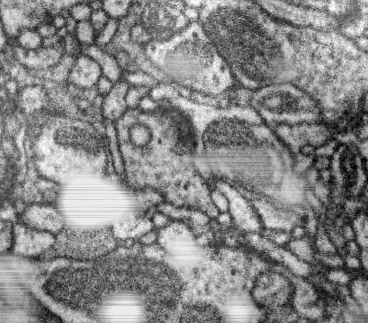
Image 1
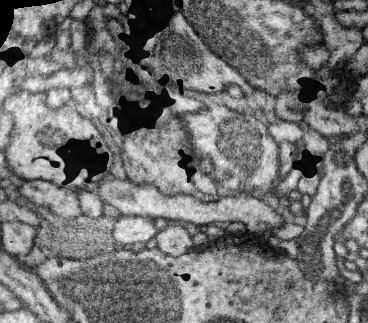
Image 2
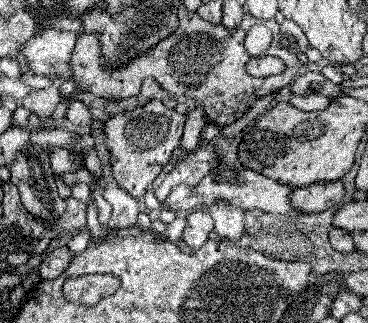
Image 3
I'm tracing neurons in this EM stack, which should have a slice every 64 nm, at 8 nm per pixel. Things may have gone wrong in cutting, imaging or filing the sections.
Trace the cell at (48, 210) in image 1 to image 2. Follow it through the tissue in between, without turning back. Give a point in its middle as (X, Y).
(9, 210)

